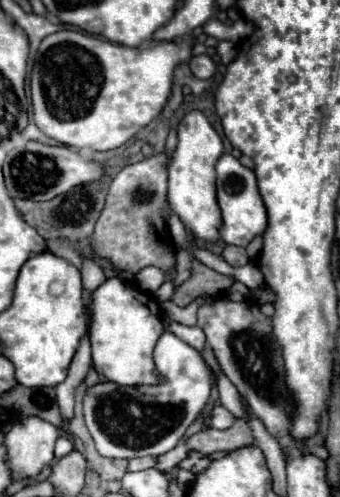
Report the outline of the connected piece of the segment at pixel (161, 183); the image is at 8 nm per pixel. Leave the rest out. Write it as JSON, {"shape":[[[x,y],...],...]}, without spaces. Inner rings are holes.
{"shape":[[[158,154],[154,158],[128,164],[110,184],[108,196],[106,196],[106,206],[96,222],[94,234],[92,234],[92,244],[94,250],[100,258],[112,260],[120,270],[124,272],[138,272],[144,266],[158,266],[160,270],[168,270],[176,264],[176,248],[174,242],[168,234],[166,228],[166,216],[170,214],[168,200],[166,200],[166,154]]]}

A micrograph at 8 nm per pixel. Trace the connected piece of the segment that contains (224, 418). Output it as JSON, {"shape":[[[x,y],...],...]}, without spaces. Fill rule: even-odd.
{"shape":[[[214,406],[212,408],[212,418],[210,418],[210,428],[218,428],[218,430],[226,430],[234,424],[234,416],[232,412],[228,412],[224,406]]]}

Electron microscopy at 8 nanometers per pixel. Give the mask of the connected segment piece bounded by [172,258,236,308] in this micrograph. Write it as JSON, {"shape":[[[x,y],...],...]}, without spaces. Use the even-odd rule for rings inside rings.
{"shape":[[[192,258],[192,274],[186,282],[182,282],[178,288],[176,288],[176,294],[174,294],[174,302],[178,306],[188,306],[192,300],[196,300],[198,296],[222,296],[236,280],[232,276],[224,276],[224,274],[218,274],[214,272],[212,268],[204,266],[200,260]]]}

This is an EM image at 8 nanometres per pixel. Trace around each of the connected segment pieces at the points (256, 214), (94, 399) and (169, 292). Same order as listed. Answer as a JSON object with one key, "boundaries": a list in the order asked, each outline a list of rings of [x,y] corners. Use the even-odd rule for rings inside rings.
{"boundaries":[[[[222,154],[220,160],[216,162],[216,198],[218,206],[222,210],[222,224],[218,228],[220,238],[226,244],[234,246],[248,246],[250,240],[266,230],[266,208],[260,198],[258,186],[256,186],[256,174],[248,170],[246,166],[240,164],[238,158],[232,154]],[[226,182],[228,182],[228,192],[226,192]]],[[[164,332],[156,344],[154,362],[156,370],[166,378],[166,384],[124,388],[112,382],[100,382],[86,390],[84,418],[96,442],[96,450],[102,456],[130,460],[136,456],[166,454],[180,442],[182,434],[204,410],[212,392],[212,378],[196,348],[172,332]]],[[[171,278],[155,292],[155,297],[160,303],[170,300],[174,294],[174,290],[173,278]]]]}

